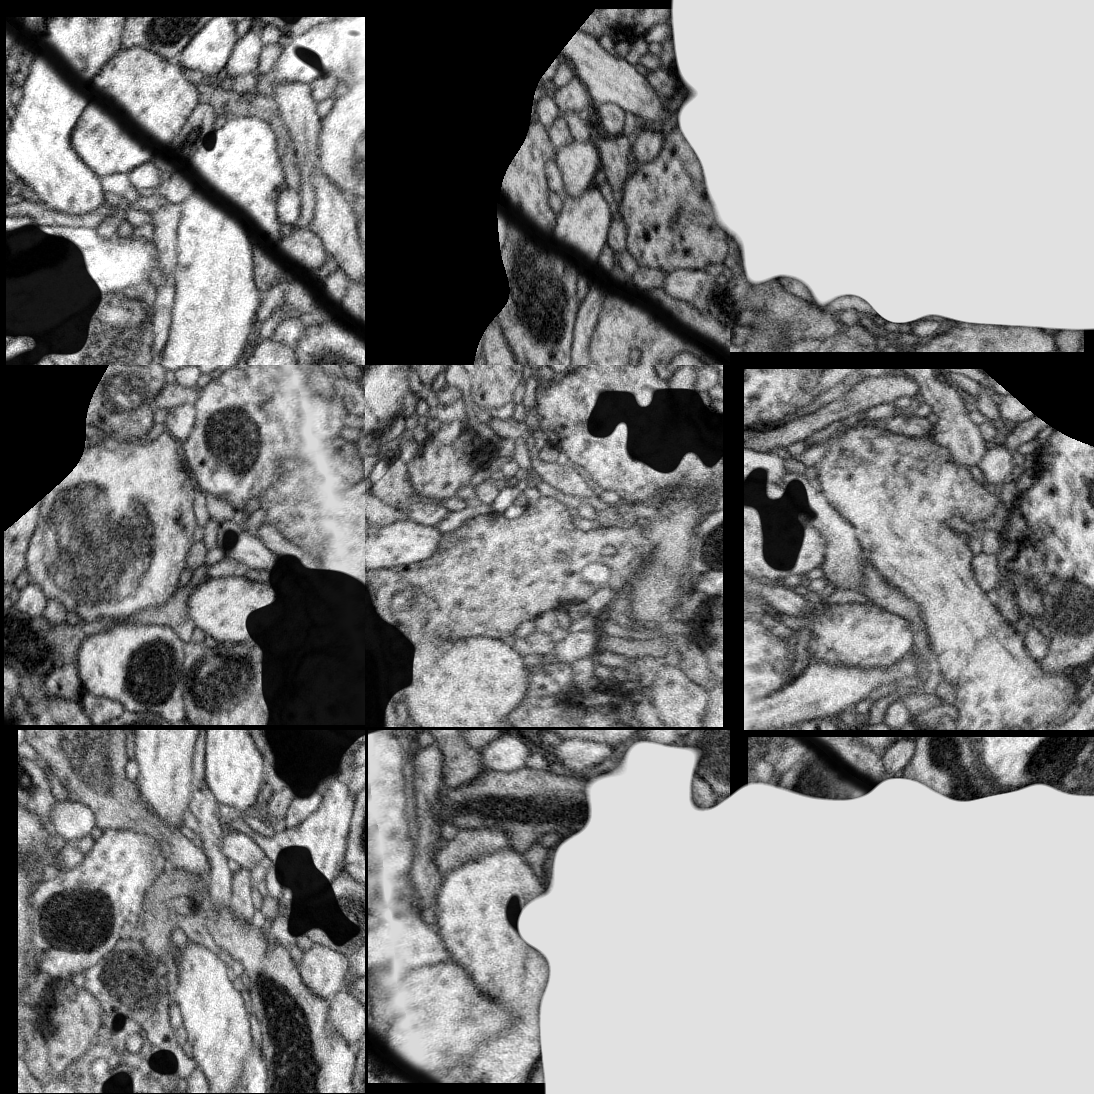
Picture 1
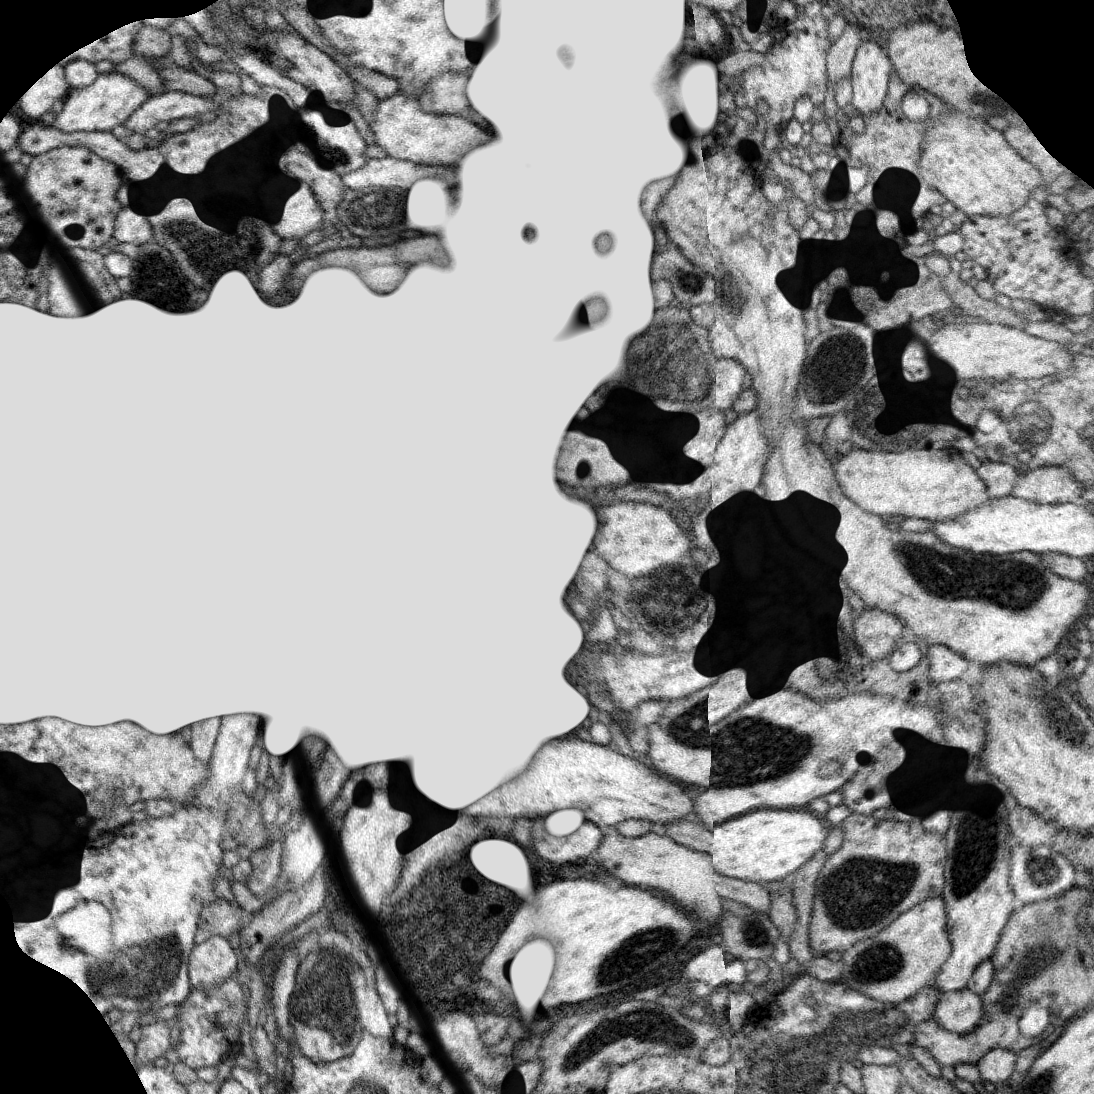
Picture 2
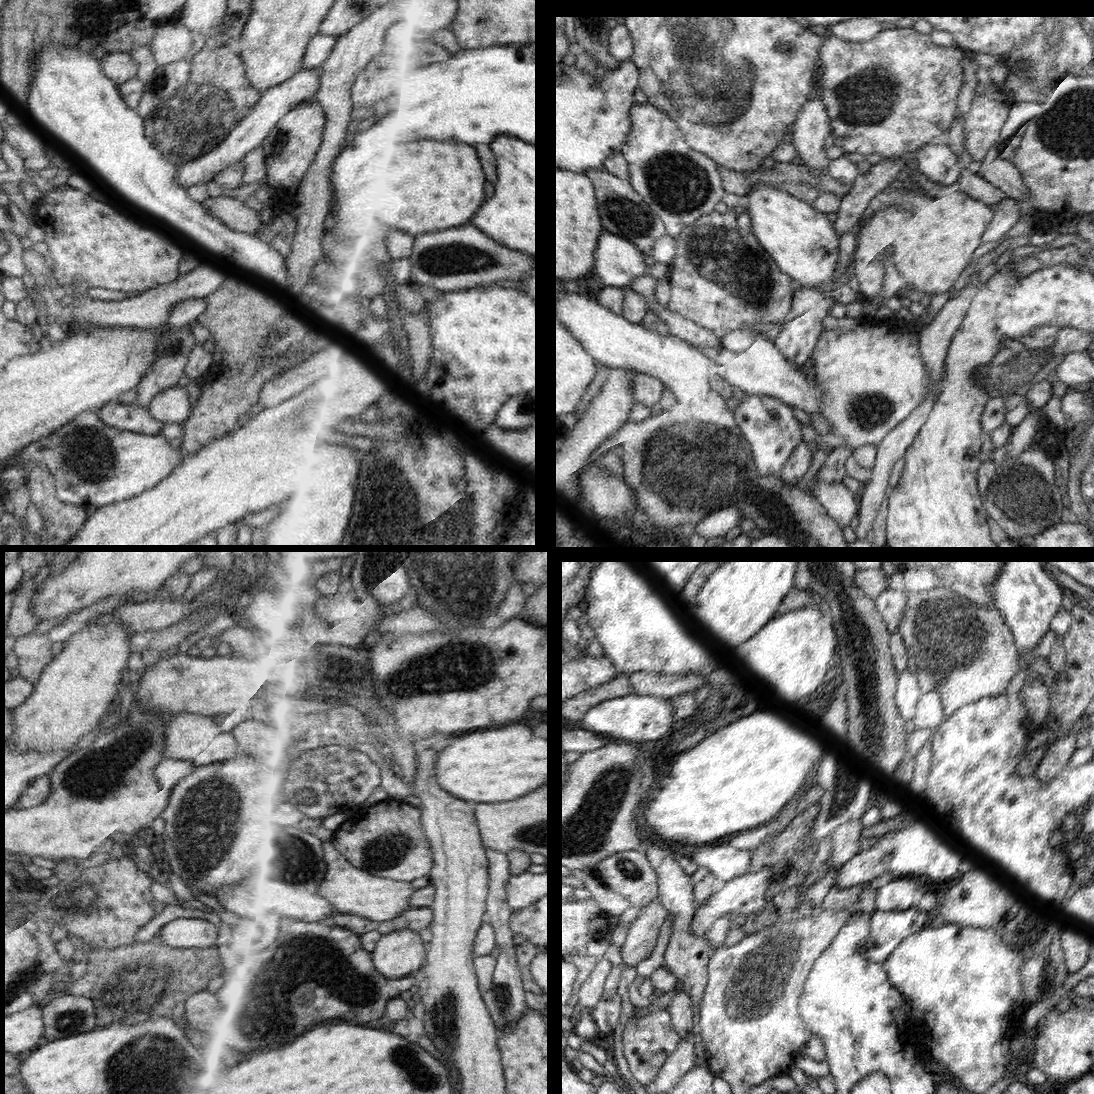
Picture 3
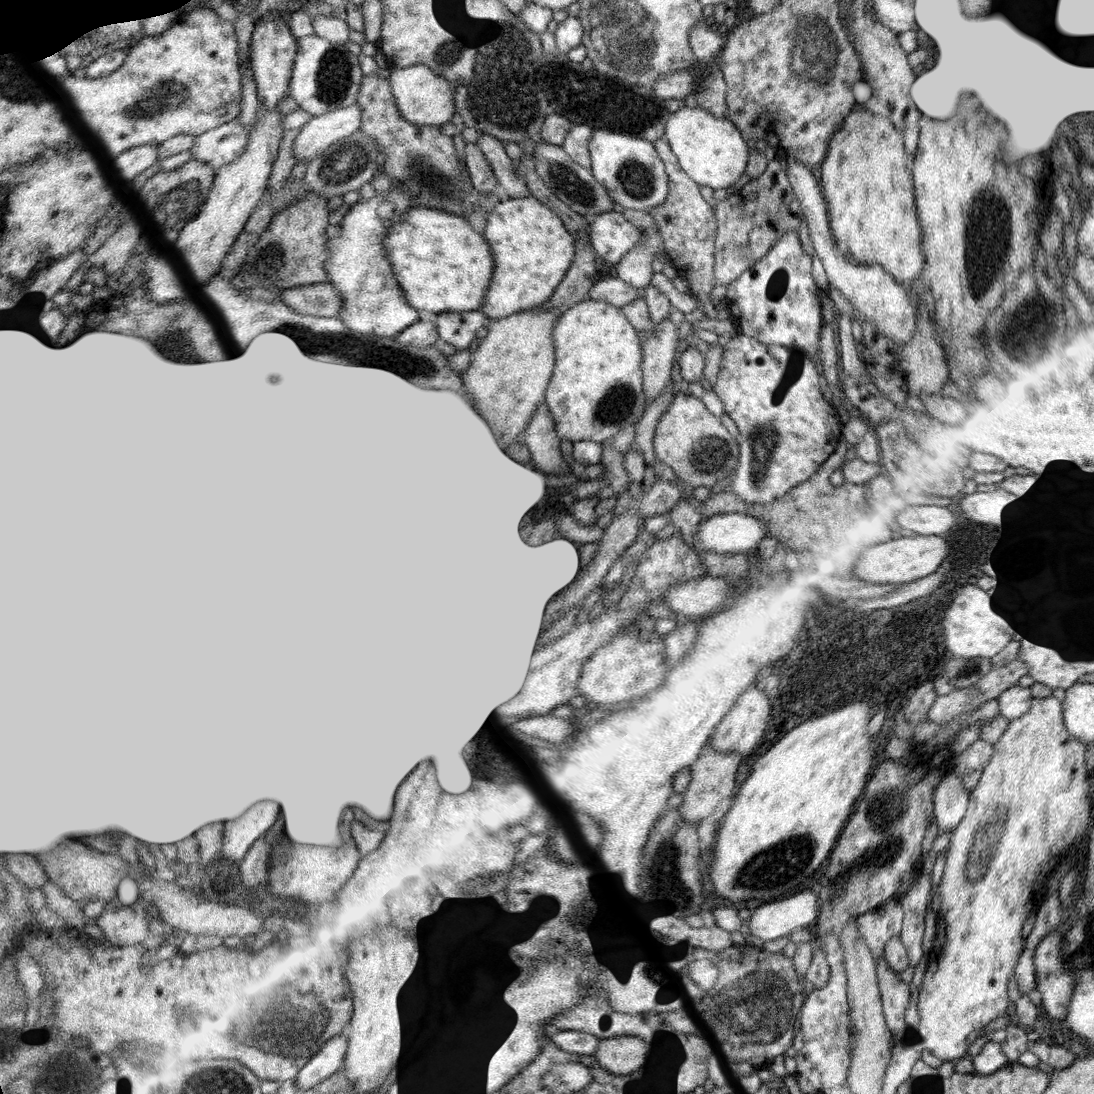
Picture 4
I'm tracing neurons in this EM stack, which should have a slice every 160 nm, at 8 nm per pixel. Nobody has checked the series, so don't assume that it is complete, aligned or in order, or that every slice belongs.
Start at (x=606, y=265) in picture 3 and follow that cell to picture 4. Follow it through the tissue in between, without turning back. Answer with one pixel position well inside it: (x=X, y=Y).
(x=612, y=235)

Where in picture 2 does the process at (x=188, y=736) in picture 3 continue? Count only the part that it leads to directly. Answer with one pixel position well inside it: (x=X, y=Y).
(x=877, y=636)

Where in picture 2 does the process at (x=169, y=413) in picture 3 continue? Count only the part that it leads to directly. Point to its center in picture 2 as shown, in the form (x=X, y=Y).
(x=722, y=384)

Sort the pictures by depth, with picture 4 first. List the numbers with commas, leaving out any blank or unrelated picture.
4, 2, 1, 3

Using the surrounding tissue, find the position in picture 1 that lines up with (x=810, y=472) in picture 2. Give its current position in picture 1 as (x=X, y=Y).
(x=168, y=901)

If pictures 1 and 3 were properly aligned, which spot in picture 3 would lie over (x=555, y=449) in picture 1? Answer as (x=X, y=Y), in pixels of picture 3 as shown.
(x=46, y=237)

